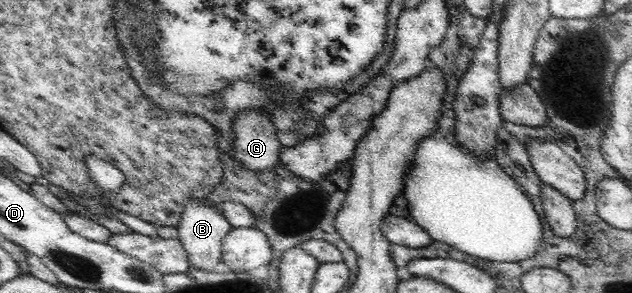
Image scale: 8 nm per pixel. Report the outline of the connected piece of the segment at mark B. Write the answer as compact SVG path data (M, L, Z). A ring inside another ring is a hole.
M194 198L186 203L184 211L182 211L177 230L179 240L188 252L191 267L203 269L203 271L215 271L218 268L218 261L222 258L224 236L232 229L230 222L218 207L218 204L209 203L209 201L205 201L205 198Z

